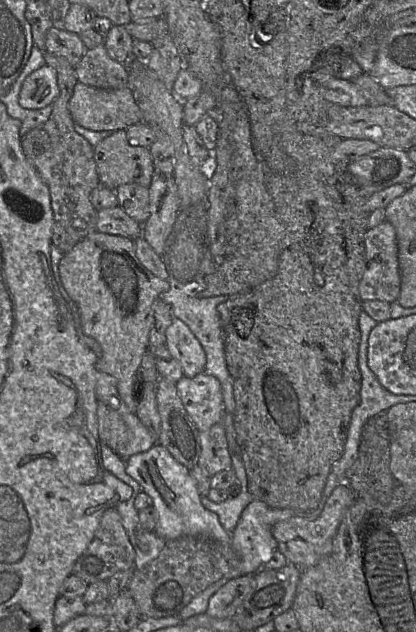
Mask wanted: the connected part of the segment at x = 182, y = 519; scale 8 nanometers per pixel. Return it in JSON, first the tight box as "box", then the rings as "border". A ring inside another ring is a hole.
{"box":[125,444,231,543],"border":[[[159,444],[147,451],[130,456],[125,460],[125,470],[141,486],[142,491],[152,498],[158,520],[154,532],[165,541],[181,536],[200,536],[223,543],[231,543],[231,533],[221,525],[217,514],[207,510],[201,503],[189,470],[179,463],[166,448]]]}

